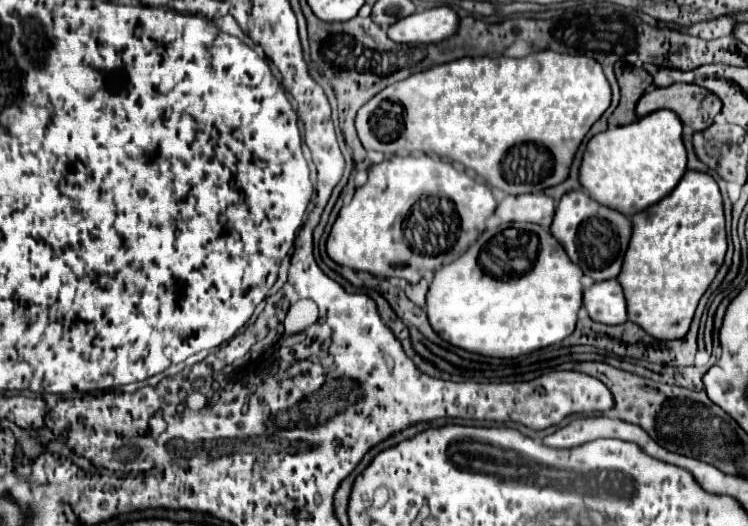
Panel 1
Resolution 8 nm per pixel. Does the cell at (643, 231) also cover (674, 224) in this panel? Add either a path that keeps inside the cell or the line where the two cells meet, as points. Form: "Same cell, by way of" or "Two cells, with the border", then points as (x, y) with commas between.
Same cell, by way of (655, 227)

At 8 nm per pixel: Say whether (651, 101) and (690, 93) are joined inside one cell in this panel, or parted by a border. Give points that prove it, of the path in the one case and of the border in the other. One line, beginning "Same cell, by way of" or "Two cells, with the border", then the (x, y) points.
Same cell, by way of (670, 93)

